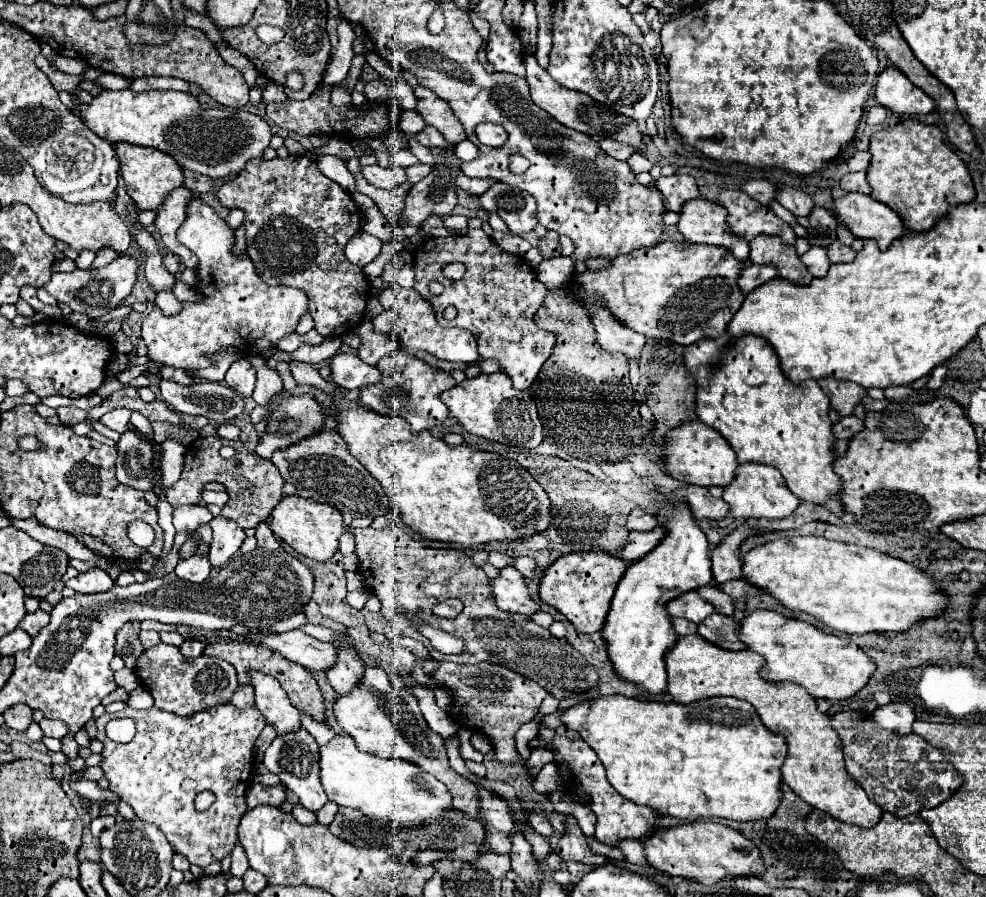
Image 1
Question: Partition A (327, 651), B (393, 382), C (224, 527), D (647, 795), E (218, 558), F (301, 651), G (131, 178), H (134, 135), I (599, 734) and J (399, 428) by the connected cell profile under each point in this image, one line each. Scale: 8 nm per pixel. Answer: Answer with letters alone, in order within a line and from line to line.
A F
B
C E
D I
G
H
J

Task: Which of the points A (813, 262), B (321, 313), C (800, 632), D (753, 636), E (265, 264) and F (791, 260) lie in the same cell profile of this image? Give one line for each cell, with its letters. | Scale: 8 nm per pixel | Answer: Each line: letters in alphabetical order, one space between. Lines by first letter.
A
B E
C D
F

